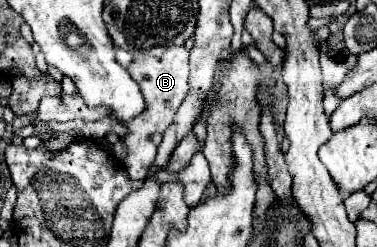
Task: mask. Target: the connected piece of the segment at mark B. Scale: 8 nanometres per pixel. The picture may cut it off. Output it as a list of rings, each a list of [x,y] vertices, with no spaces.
[[[175,46],[175,48],[169,48],[161,58],[137,54],[133,64],[127,70],[139,82],[145,102],[147,102],[147,110],[141,116],[137,116],[135,120],[125,122],[127,136],[123,142],[127,146],[127,156],[125,156],[123,164],[125,164],[127,174],[131,176],[131,180],[145,180],[147,170],[157,154],[157,146],[149,140],[149,136],[155,132],[167,130],[167,126],[173,122],[173,114],[177,112],[183,98],[187,96],[187,90],[189,90],[189,84],[187,84],[187,80],[189,80],[189,50],[185,46]]]

